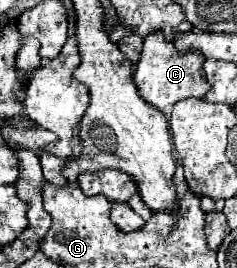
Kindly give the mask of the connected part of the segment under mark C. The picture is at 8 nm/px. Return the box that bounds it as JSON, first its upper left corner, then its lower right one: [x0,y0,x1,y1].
[133,34,209,110]

